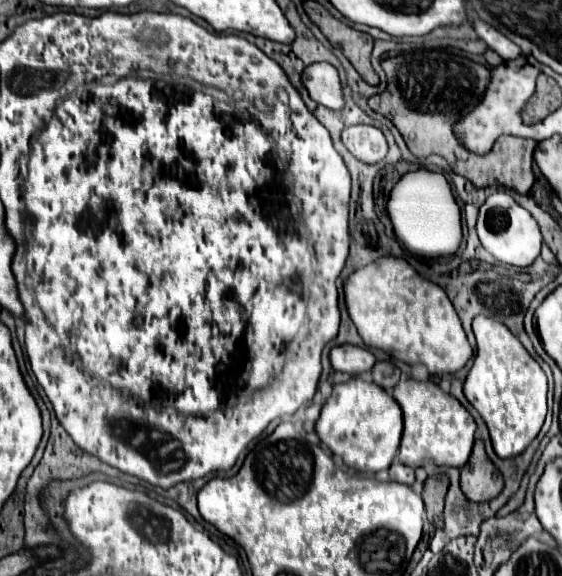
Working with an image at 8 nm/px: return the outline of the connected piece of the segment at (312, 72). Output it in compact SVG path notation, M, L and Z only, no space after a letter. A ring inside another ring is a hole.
M317 62L307 66L307 70L303 70L303 84L317 104L327 106L331 110L345 108L339 74L329 62Z

